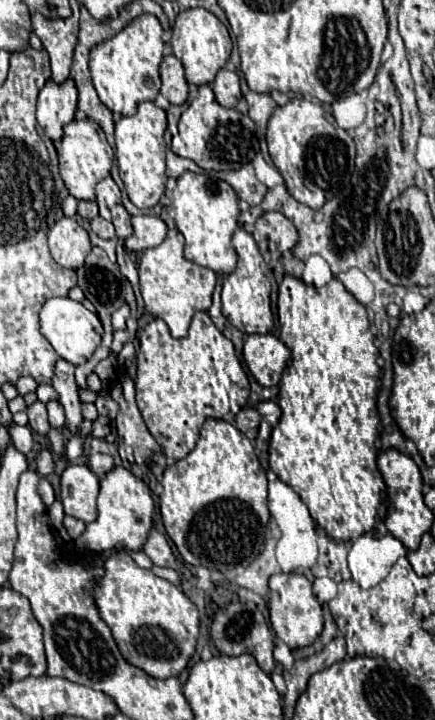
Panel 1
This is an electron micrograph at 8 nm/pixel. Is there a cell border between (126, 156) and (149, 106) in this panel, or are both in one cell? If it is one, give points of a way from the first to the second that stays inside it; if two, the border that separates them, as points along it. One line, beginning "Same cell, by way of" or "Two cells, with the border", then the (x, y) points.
Same cell, by way of (134, 148), (141, 127)

